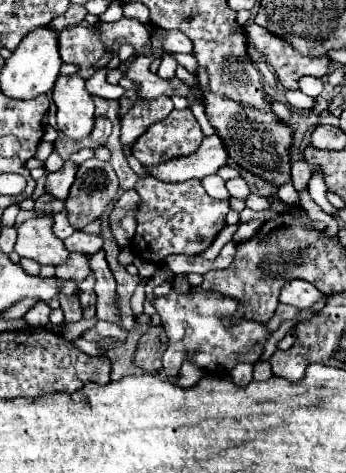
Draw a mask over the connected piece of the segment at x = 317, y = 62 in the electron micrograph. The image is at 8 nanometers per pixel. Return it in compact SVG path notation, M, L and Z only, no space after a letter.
M248 24L244 26L244 36L248 42L254 44L258 52L266 58L266 64L278 74L280 82L288 90L298 88L298 78L300 76L324 76L328 74L330 60L328 58L306 58L298 54L288 42L282 38L270 34L266 28L258 24Z

